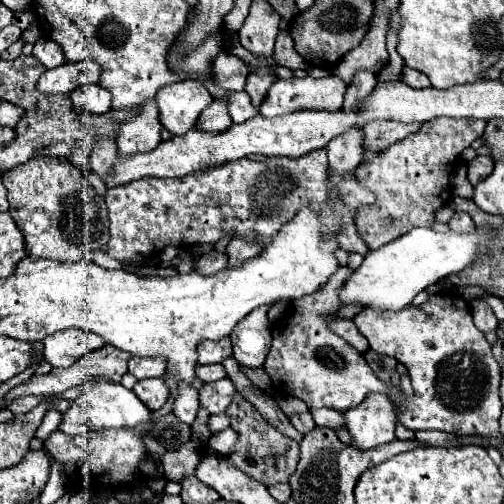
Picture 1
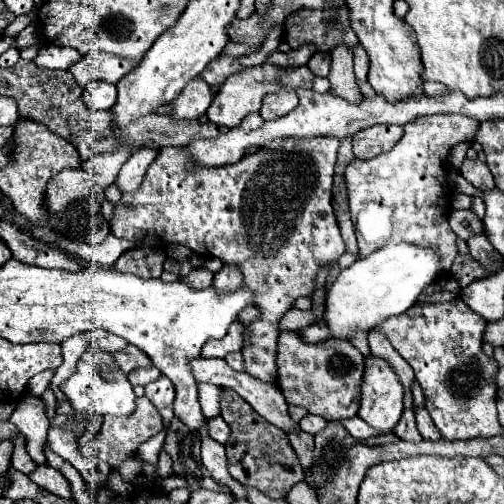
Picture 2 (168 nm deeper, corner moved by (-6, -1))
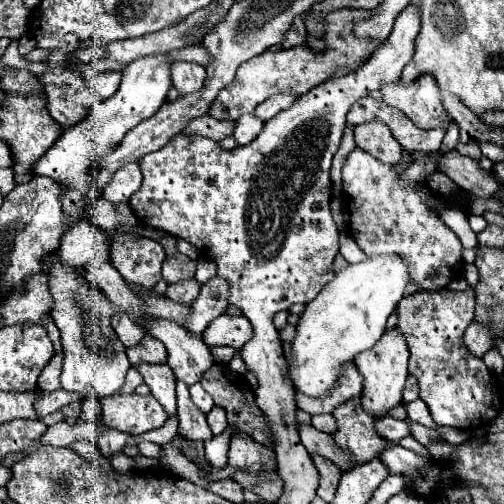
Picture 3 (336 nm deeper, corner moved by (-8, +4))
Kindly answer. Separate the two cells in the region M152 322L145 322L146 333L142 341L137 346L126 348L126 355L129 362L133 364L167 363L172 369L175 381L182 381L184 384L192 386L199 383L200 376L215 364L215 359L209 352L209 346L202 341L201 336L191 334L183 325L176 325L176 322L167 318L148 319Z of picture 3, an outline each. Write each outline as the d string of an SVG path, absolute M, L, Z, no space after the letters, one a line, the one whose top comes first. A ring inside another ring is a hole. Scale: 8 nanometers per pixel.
M167 318L148 319L146 333L164 344L167 351L167 365L172 369L175 381L192 386L199 383L200 376L215 364L209 346L201 336L191 334L183 325Z
M145 333L144 338L142 338L142 341L137 346L126 348L126 355L132 366L133 364L141 363L167 363L166 347L164 347L160 340L153 338L148 333Z

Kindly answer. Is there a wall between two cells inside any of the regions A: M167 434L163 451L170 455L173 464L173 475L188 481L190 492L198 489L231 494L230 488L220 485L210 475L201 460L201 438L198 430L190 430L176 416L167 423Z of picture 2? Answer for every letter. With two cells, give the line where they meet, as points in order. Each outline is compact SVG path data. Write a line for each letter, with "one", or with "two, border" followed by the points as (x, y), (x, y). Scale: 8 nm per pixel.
A: one

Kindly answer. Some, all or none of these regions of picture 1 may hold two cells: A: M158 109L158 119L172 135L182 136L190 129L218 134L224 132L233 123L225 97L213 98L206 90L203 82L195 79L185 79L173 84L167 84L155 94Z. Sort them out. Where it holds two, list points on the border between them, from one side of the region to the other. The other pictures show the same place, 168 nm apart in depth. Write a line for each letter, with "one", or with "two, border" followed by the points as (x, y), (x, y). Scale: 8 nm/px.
A: two, border (214, 98), (197, 117), (194, 125), (195, 128)

